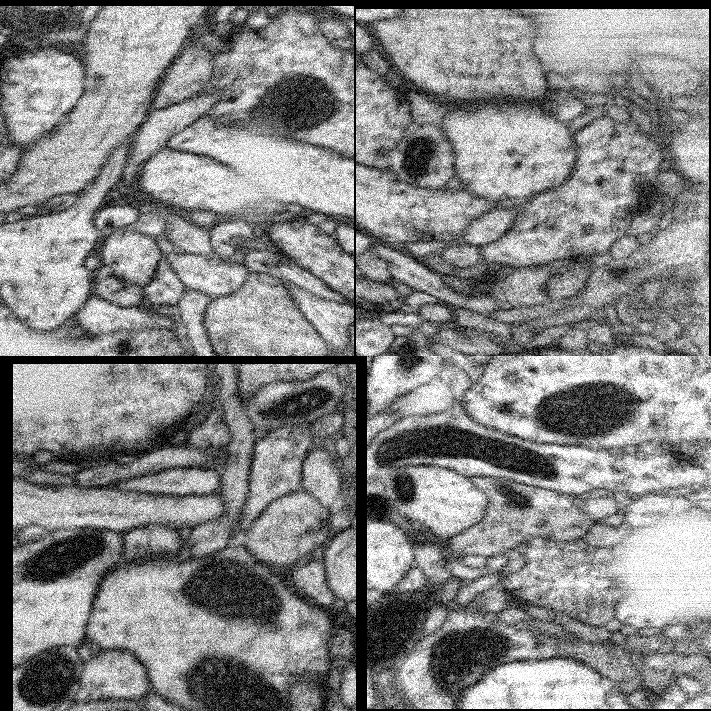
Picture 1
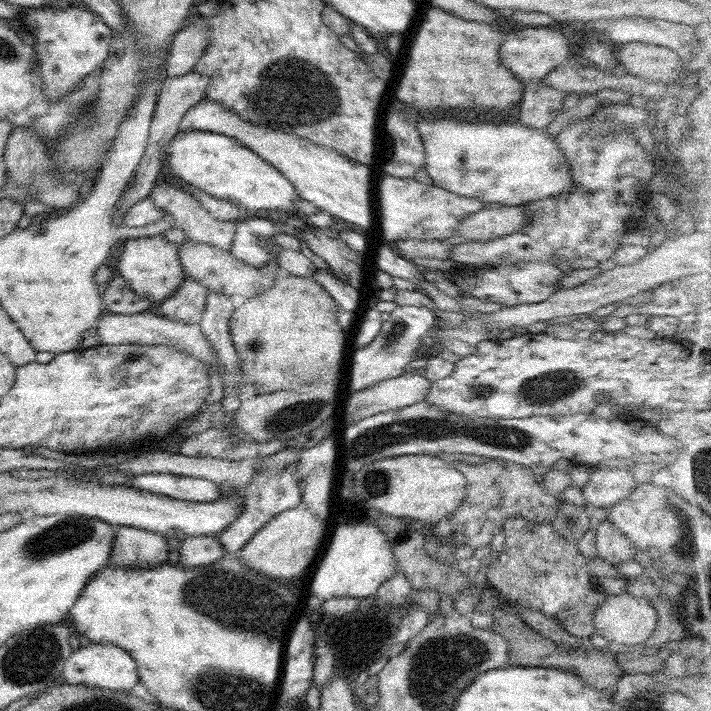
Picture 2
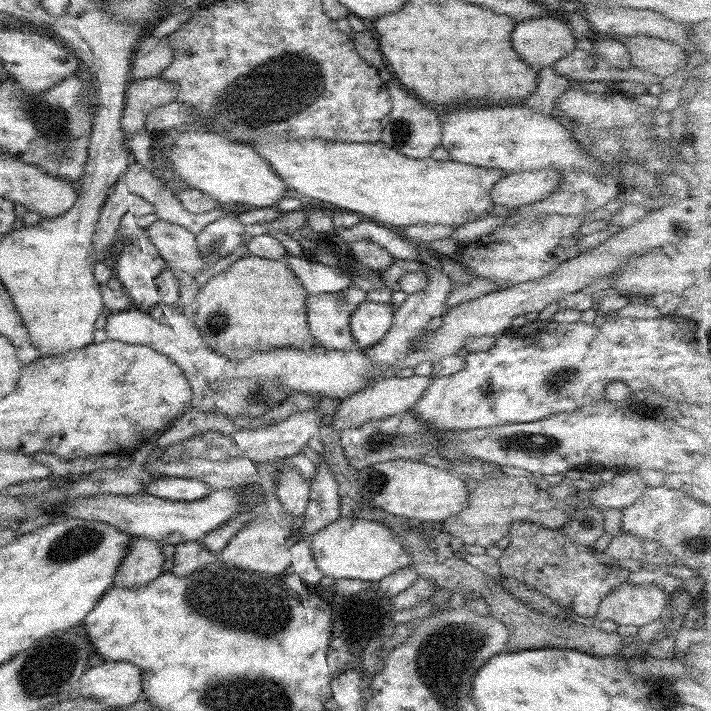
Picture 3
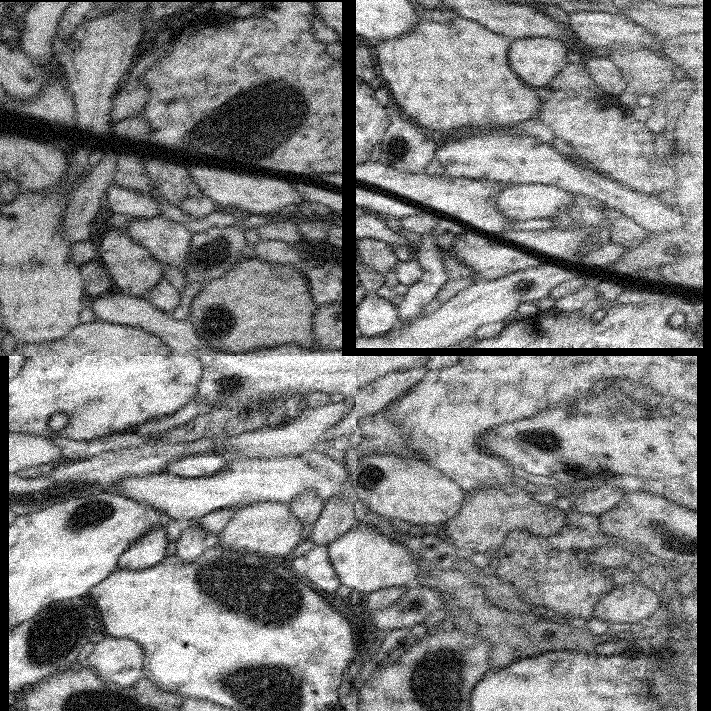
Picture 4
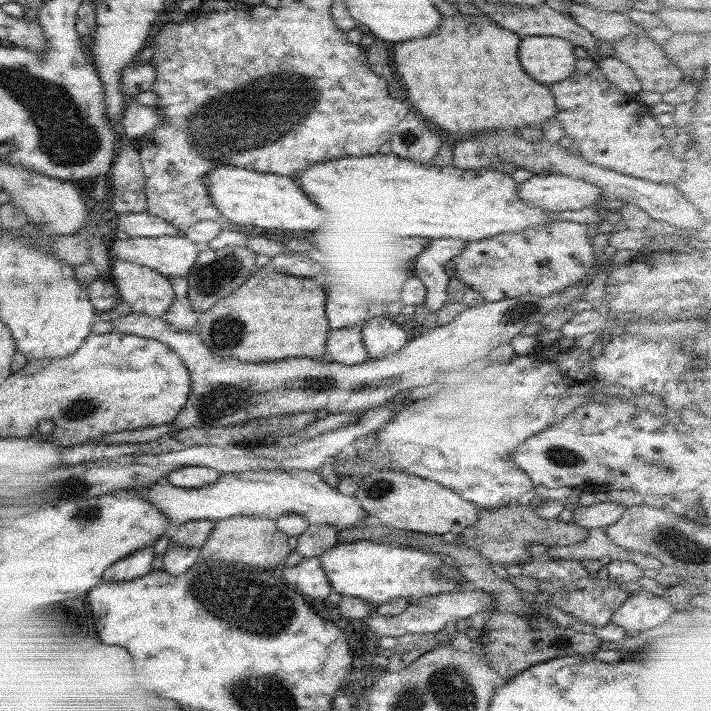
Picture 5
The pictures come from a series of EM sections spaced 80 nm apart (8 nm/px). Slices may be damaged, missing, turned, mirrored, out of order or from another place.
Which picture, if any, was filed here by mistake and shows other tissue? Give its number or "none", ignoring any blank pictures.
none

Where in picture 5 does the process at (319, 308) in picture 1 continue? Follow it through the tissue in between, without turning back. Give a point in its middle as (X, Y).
(344, 346)

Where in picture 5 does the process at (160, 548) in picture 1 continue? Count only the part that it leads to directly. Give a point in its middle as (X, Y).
(139, 564)

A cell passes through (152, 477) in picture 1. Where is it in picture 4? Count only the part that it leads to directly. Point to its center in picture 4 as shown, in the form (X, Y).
(187, 466)

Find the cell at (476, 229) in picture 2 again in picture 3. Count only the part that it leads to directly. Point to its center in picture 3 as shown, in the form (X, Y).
(519, 189)

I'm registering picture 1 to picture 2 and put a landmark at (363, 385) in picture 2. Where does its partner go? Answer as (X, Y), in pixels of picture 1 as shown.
(390, 388)

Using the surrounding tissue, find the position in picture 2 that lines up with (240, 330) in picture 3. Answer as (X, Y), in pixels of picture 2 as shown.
(281, 347)

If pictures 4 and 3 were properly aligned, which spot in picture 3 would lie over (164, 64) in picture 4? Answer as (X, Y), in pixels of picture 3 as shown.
(178, 31)

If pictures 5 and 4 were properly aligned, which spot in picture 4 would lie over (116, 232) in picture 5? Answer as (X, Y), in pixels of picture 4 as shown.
(108, 211)

